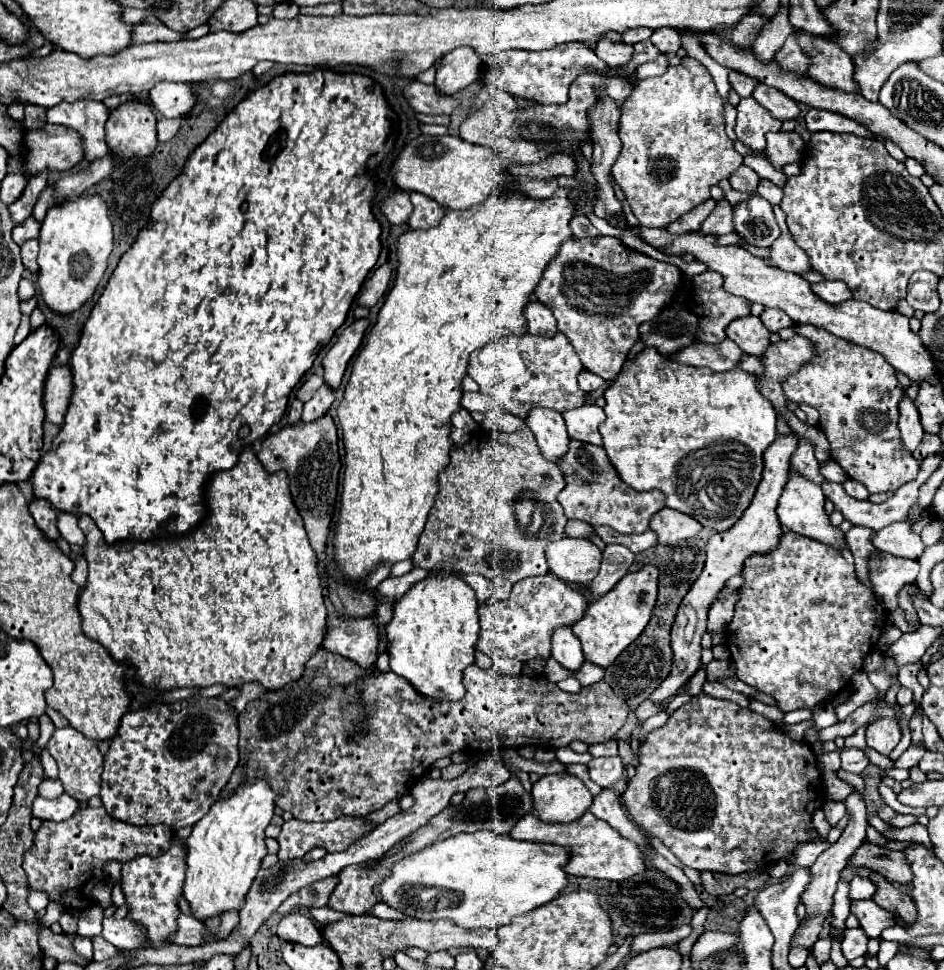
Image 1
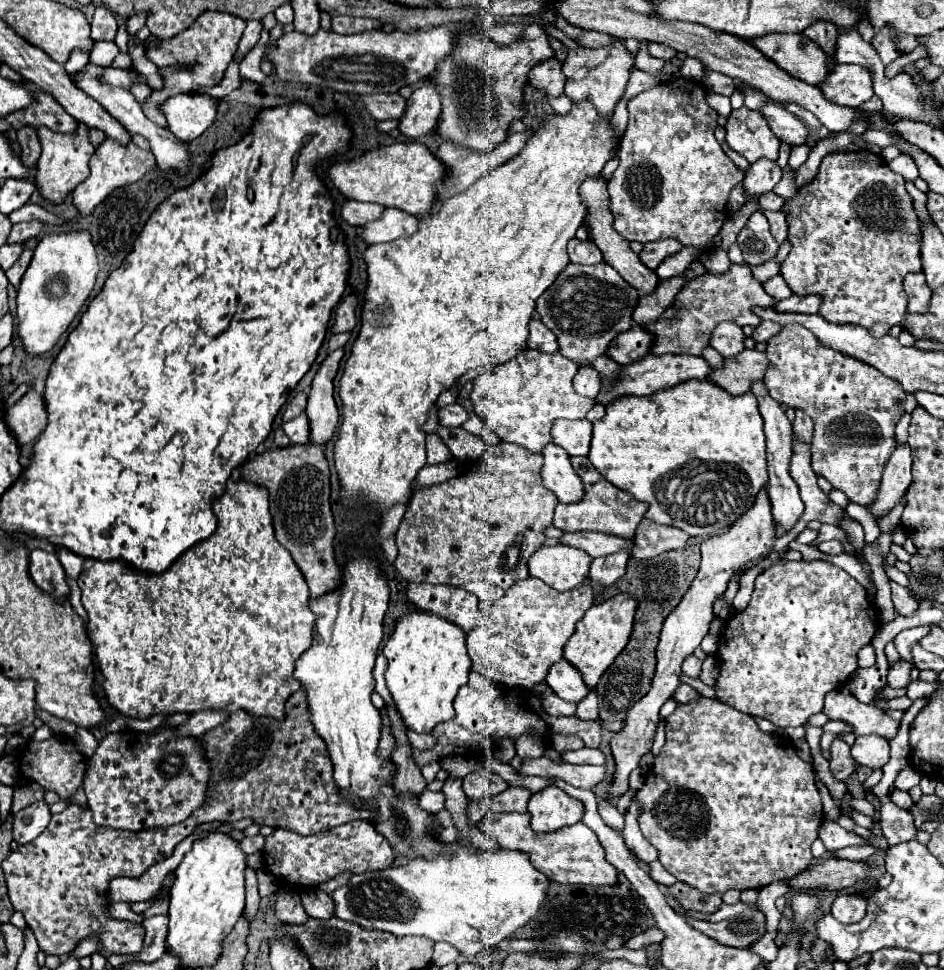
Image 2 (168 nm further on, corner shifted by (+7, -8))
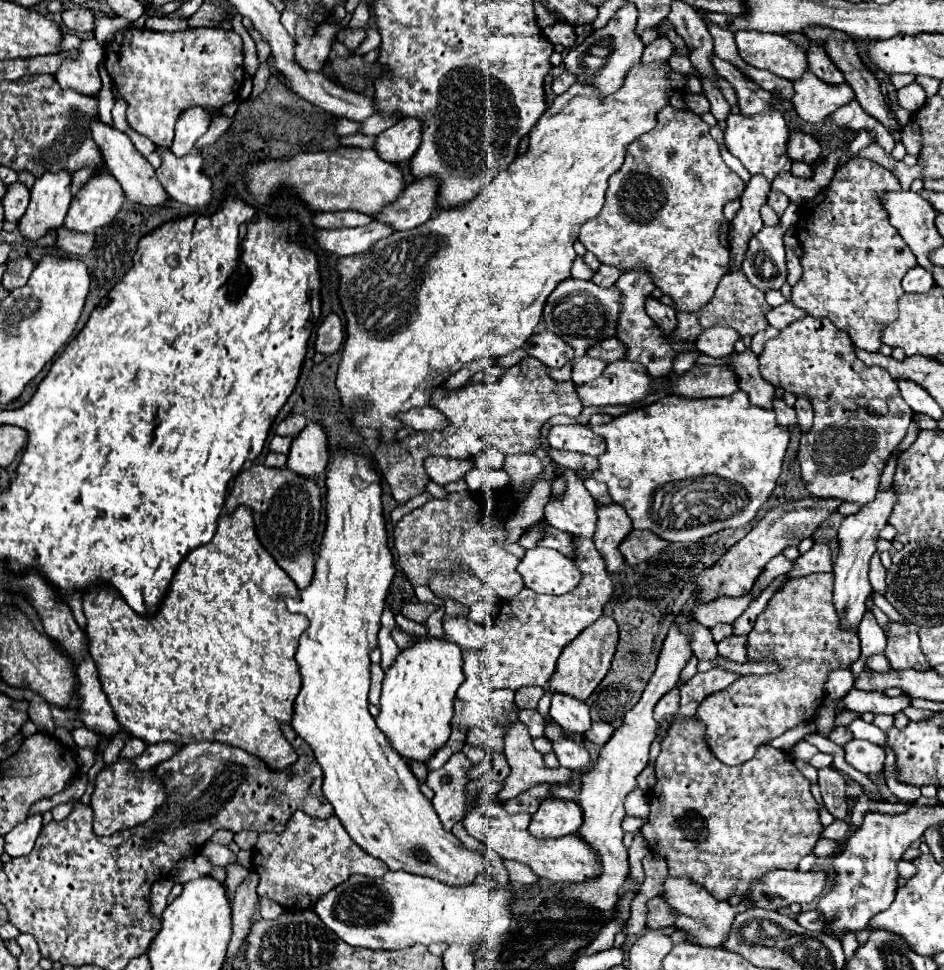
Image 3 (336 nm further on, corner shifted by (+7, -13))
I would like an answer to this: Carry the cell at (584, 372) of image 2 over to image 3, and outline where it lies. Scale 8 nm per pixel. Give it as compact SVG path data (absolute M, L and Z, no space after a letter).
M588 355L584 357L574 357L572 359L574 369L572 369L572 381L576 385L586 385L594 379L598 379L606 367L606 363L600 363L600 359L592 359Z

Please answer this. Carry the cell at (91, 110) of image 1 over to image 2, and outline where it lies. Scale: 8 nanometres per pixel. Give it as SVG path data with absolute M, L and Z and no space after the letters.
M78 124L76 134L54 134L48 128L40 128L38 134L42 144L42 156L36 166L36 188L46 202L62 204L66 196L88 176L88 162L94 154L94 146L88 140L88 128L84 124Z

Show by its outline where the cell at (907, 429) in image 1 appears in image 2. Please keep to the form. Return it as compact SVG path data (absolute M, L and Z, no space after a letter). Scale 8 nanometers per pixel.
M904 444L896 446L894 454L890 456L886 468L884 468L884 476L880 482L880 490L876 494L876 502L868 504L868 510L872 512L874 520L880 520L882 516L886 516L896 504L902 502L910 482L912 482L912 454L910 448Z

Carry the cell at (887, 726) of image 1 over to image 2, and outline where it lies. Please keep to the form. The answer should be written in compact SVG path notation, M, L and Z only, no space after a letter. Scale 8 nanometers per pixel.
M876 734L868 736L856 736L856 742L852 744L852 758L860 766L868 766L872 770L882 768L888 762L890 746L888 740Z

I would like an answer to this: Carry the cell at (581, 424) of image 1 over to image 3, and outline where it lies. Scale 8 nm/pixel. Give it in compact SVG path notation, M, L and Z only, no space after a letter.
M580 423L552 427L548 433L548 443L554 449L576 451L592 457L598 457L600 453L604 453L604 439Z

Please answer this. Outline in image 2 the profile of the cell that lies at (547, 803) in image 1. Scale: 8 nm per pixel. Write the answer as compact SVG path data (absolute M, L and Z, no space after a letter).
M548 786L530 798L528 812L532 814L534 832L554 832L580 822L584 816L584 804L558 786Z

